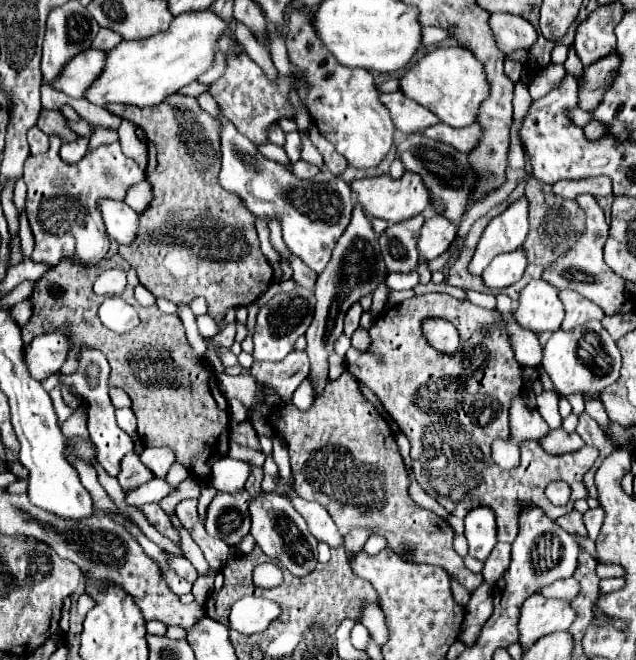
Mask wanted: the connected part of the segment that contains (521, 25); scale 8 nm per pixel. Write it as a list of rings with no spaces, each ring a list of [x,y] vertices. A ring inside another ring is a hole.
[[[493,13],[489,17],[489,27],[495,35],[497,47],[505,53],[517,49],[529,49],[537,39],[537,31],[533,29],[533,25],[517,15]]]

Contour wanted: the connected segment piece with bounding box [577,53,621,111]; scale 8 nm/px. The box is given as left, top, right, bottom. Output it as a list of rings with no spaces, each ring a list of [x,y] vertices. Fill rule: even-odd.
[[[607,55],[583,67],[583,85],[579,87],[579,109],[591,111],[603,97],[603,91],[611,85],[611,79],[619,67],[619,55]]]

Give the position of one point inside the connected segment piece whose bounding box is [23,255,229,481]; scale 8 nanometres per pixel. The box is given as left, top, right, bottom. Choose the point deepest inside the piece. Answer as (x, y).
(185, 416)

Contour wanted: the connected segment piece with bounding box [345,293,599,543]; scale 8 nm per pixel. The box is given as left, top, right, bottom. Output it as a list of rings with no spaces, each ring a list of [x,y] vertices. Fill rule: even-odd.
[[[425,293],[415,299],[405,299],[403,303],[385,311],[385,315],[375,319],[373,327],[369,329],[369,335],[371,349],[367,353],[355,349],[347,351],[347,369],[381,399],[385,411],[391,415],[391,419],[397,423],[401,433],[405,433],[405,437],[411,443],[413,475],[417,483],[425,493],[435,497],[437,503],[443,505],[451,515],[463,519],[475,507],[489,507],[497,519],[497,541],[513,543],[517,535],[517,515],[521,503],[539,505],[551,519],[559,519],[561,515],[573,511],[573,503],[577,499],[587,499],[583,475],[591,469],[593,461],[599,455],[595,447],[581,447],[579,451],[563,455],[547,455],[537,441],[523,441],[519,447],[519,467],[505,471],[491,459],[491,443],[495,439],[505,439],[509,433],[507,407],[511,403],[511,397],[515,397],[523,387],[521,365],[515,361],[503,319],[497,311],[487,311],[469,301],[457,301],[447,293]],[[427,317],[439,317],[455,325],[461,337],[459,351],[451,355],[439,353],[427,343],[421,331],[421,323]],[[559,479],[567,481],[571,487],[571,501],[565,507],[555,507],[545,497],[545,487],[551,481]]]

